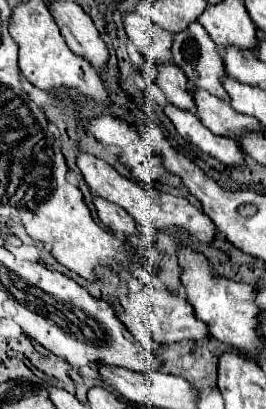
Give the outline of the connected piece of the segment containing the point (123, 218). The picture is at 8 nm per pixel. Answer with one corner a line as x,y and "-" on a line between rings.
93,194
93,204
97,208
97,216
99,220
111,228
113,232
121,232
121,234
137,234
137,226
135,226
135,220
123,210
123,208
117,208
113,202

